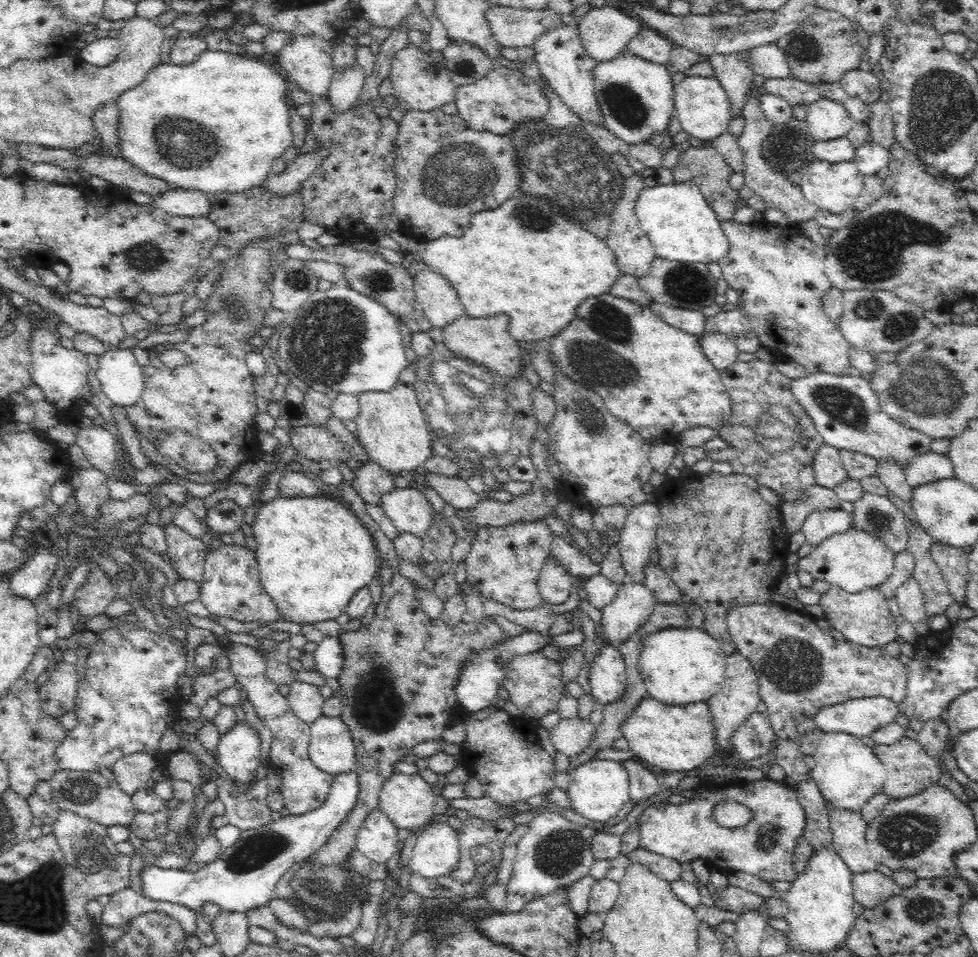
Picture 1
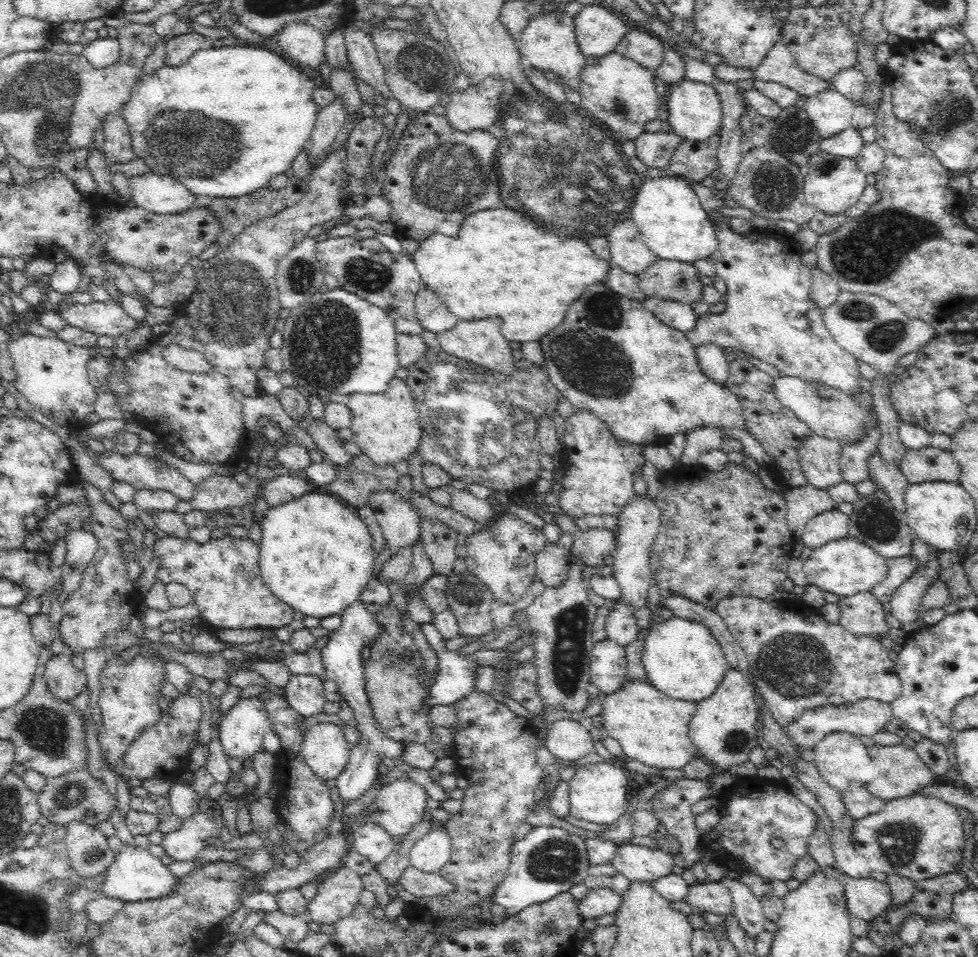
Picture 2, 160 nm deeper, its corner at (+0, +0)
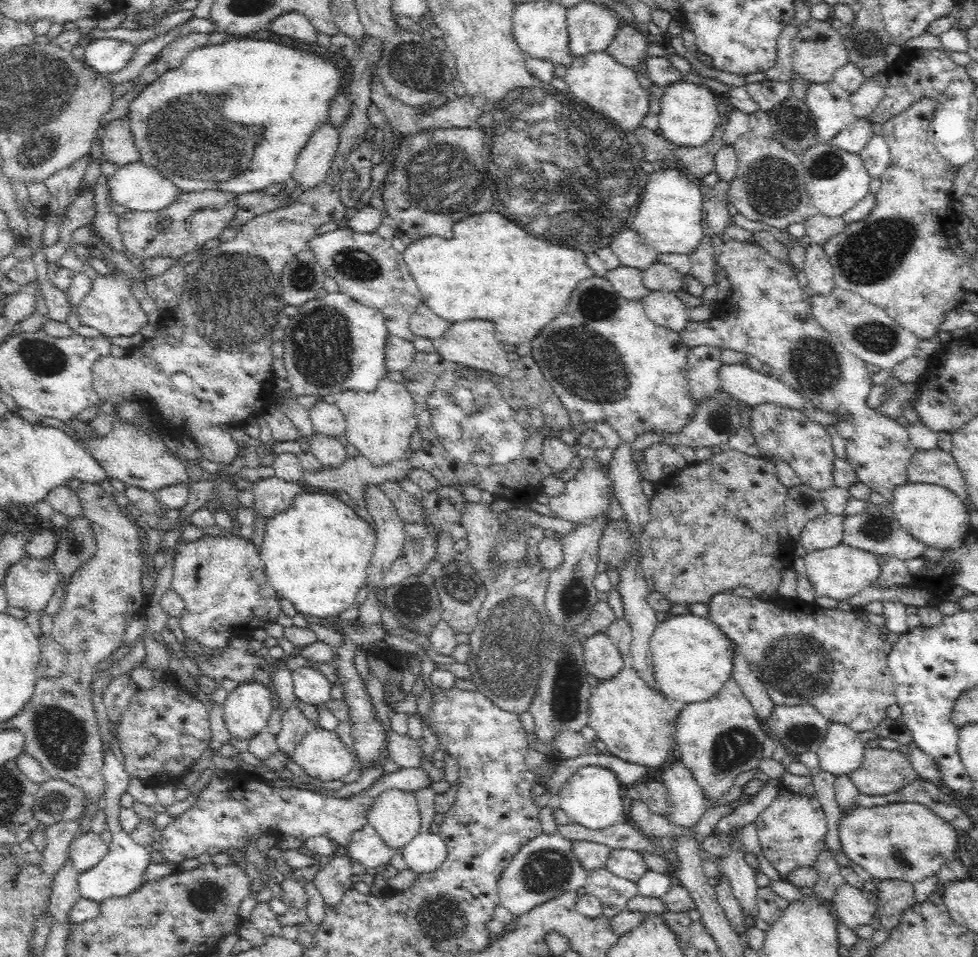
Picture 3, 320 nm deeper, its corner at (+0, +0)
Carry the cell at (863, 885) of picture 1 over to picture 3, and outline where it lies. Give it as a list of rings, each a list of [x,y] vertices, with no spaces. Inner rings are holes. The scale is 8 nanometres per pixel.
[[[844,883],[833,896],[835,908],[838,918],[846,924],[846,926],[855,933],[857,928],[866,926],[870,922],[870,918],[875,914],[878,907],[878,896],[864,891],[862,888],[852,887],[848,883]]]

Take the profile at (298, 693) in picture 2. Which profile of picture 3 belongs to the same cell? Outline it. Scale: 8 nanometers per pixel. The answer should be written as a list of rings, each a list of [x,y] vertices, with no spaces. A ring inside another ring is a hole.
[[[300,667],[292,671],[292,676],[295,695],[302,702],[320,705],[332,700],[332,683],[322,671],[314,667]]]

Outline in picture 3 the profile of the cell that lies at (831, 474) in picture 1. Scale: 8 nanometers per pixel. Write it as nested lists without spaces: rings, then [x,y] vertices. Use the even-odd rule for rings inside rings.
[[[762,402],[751,410],[750,426],[756,447],[760,449],[762,456],[788,463],[800,477],[800,484],[817,491],[823,491],[833,485],[833,440],[820,423],[810,421],[798,409],[786,408],[775,402]]]

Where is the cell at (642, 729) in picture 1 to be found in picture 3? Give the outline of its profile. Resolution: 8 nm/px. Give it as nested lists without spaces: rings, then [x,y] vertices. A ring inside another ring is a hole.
[[[623,666],[610,680],[598,680],[588,701],[588,713],[587,726],[615,758],[656,772],[670,760],[670,748],[676,753],[673,733],[678,712],[672,710],[669,699],[663,693],[656,693],[648,687],[632,667]],[[620,744],[626,746],[626,750],[622,750]]]

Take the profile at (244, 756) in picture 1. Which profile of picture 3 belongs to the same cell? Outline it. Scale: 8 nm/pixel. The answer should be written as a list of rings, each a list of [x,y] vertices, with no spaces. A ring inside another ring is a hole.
[[[252,680],[242,682],[228,692],[224,700],[224,722],[230,734],[237,739],[250,741],[266,729],[273,712],[273,689]]]

